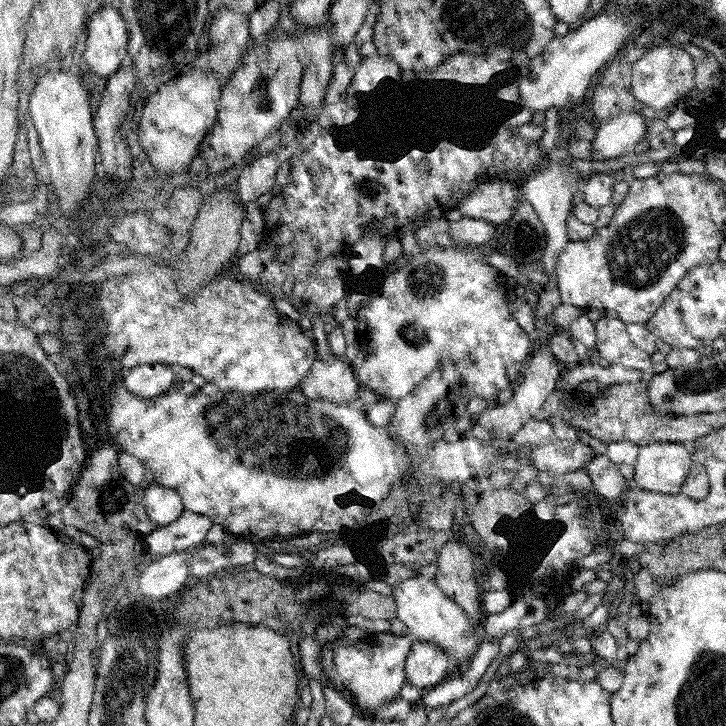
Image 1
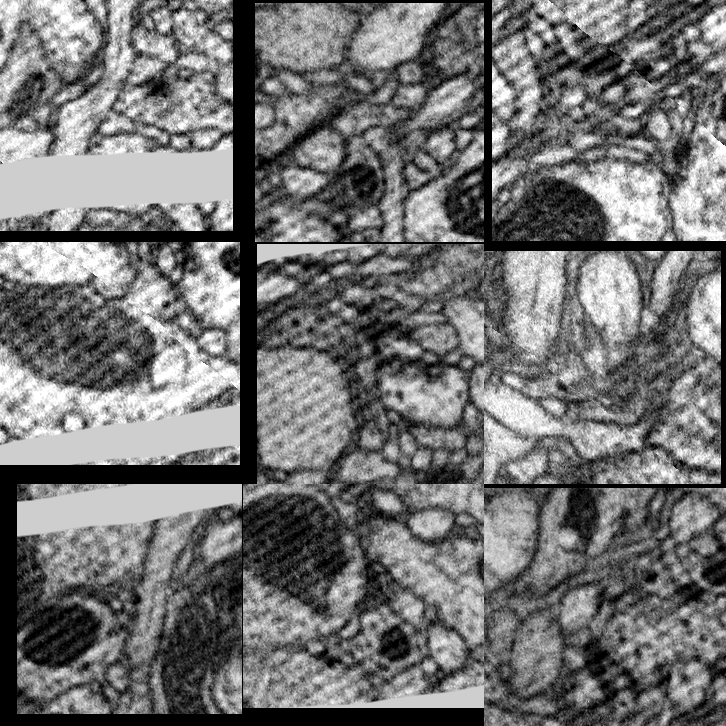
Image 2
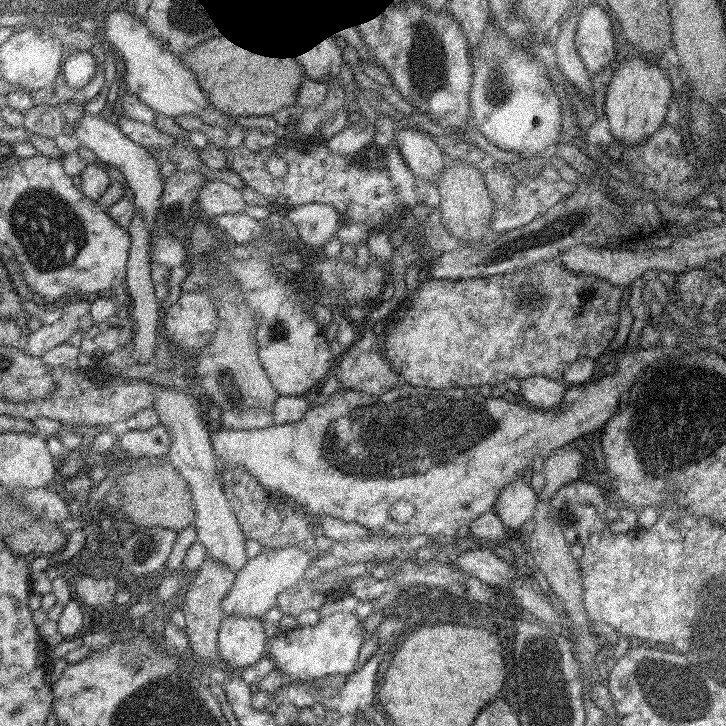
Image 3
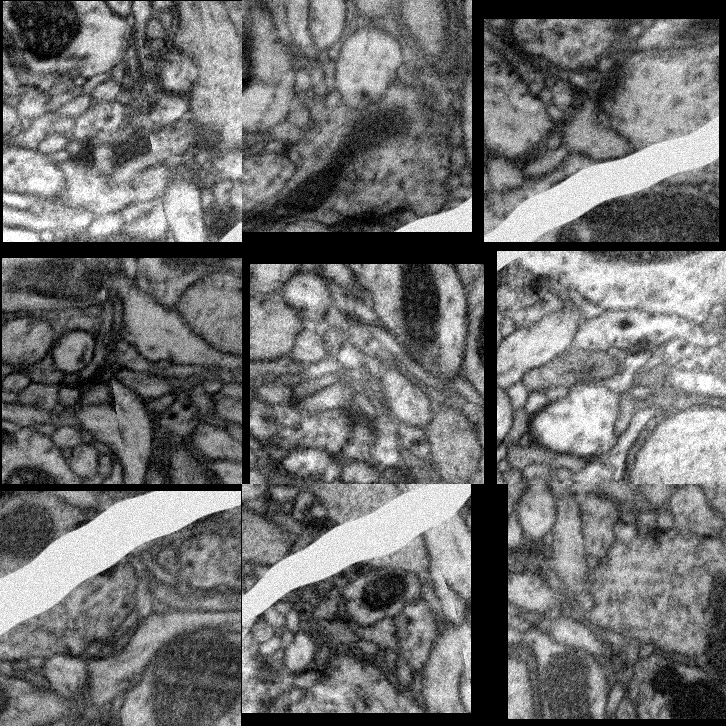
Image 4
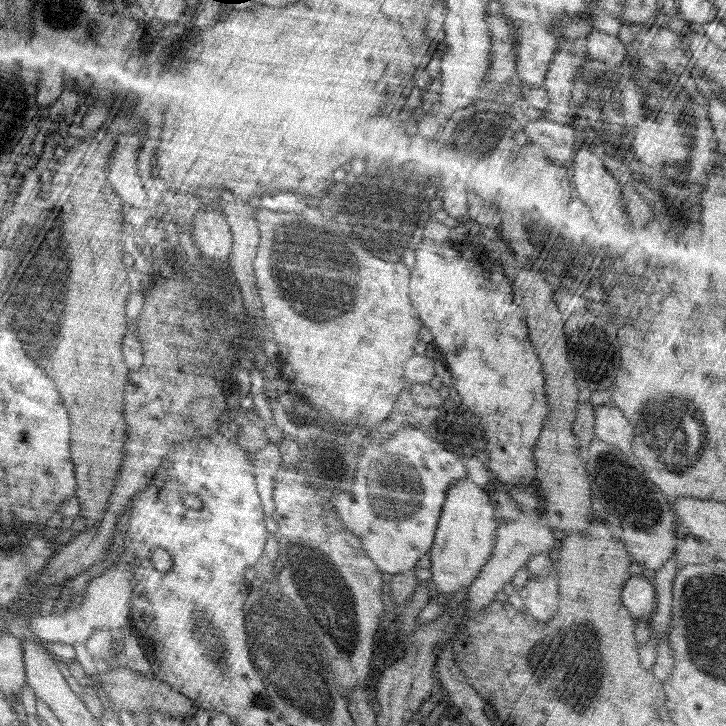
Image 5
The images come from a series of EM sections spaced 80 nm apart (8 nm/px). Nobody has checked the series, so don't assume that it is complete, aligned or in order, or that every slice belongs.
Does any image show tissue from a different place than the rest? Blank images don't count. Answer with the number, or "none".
5

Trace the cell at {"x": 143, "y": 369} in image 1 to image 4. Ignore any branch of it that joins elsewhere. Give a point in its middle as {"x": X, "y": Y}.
{"x": 70, "y": 676}

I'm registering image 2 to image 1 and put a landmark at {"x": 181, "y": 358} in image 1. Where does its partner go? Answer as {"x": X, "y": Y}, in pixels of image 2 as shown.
{"x": 466, "y": 501}

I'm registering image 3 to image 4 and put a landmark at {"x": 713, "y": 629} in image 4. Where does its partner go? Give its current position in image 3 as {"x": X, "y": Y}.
{"x": 694, "y": 616}

